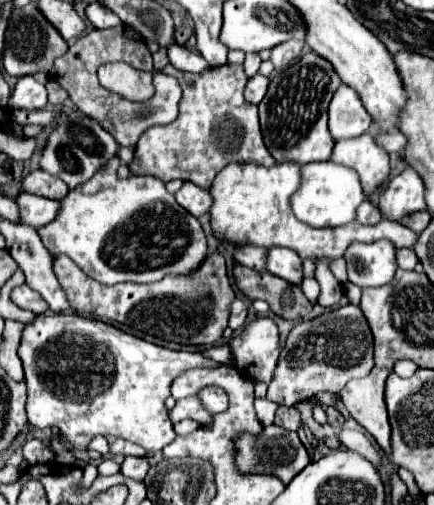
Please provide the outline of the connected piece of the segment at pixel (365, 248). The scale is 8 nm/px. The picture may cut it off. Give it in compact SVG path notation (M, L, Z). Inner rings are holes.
M378 240L374 244L352 242L344 252L344 260L348 266L348 280L362 288L390 282L398 268L396 248L386 240Z

